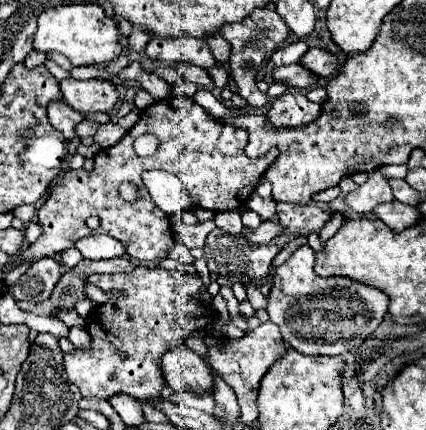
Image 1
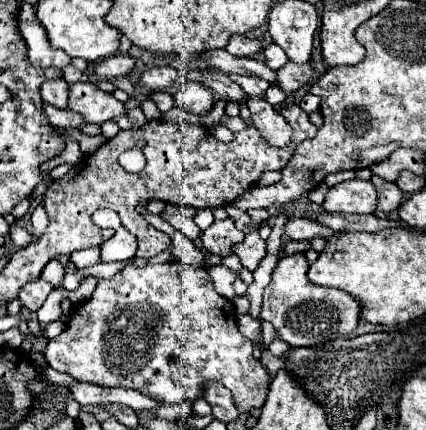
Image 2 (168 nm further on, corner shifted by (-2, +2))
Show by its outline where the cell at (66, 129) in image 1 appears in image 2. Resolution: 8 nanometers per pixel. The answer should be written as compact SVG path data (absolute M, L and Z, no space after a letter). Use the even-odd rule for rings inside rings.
M53 80L53 82L45 82L45 86L41 86L41 98L47 104L53 104L55 108L67 108L67 82L61 80Z

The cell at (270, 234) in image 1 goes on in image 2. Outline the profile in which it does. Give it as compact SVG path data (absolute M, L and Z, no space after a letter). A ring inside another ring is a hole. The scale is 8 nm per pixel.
M289 218L285 222L285 238L289 240L311 240L313 236L323 236L323 238L331 238L335 232L317 224L317 222L309 222L305 218Z

